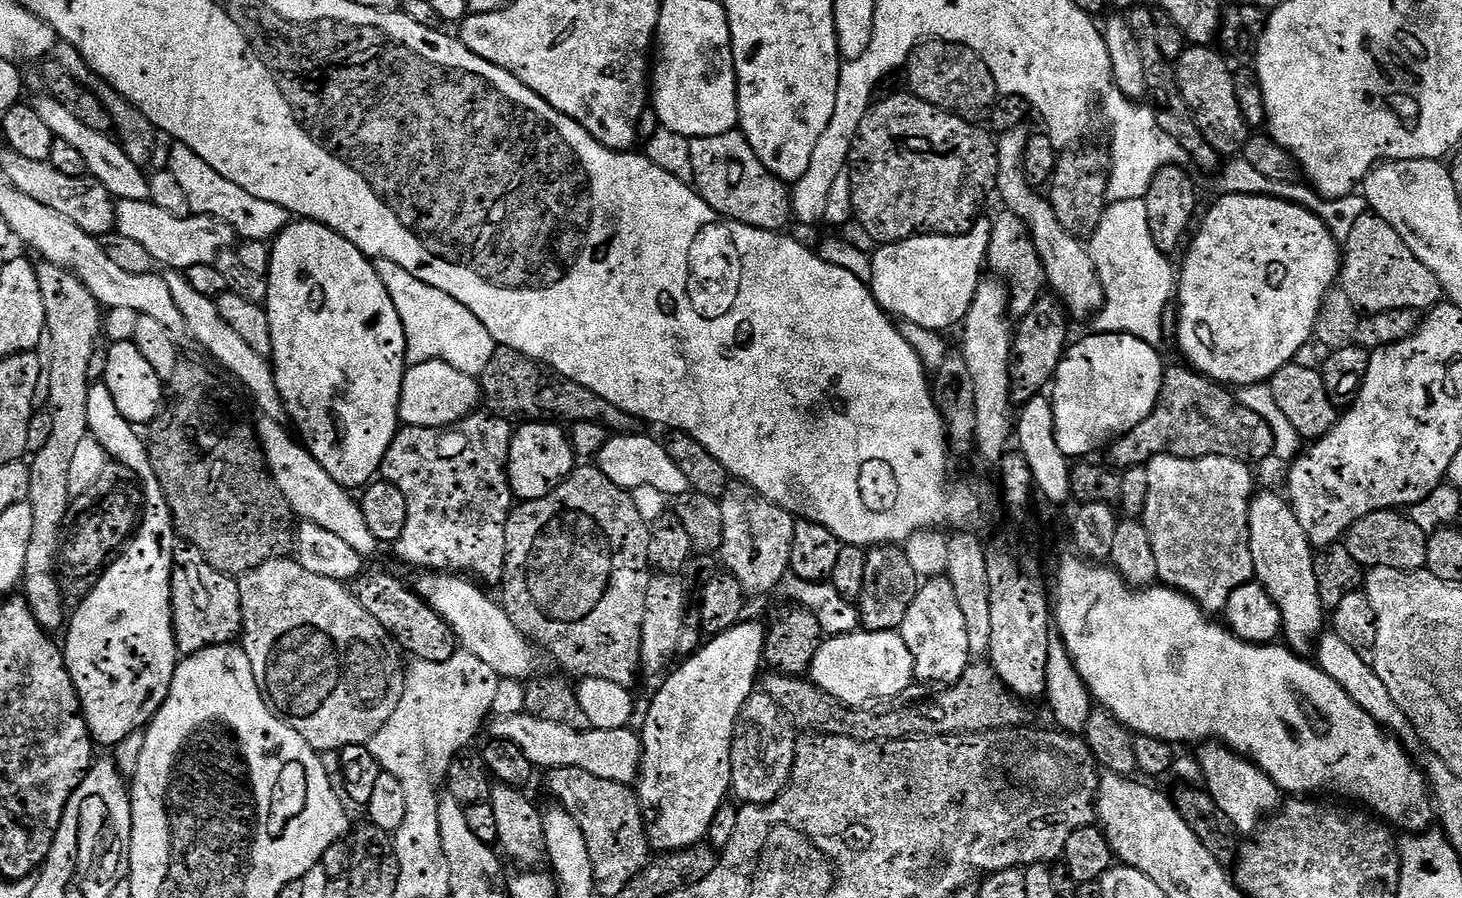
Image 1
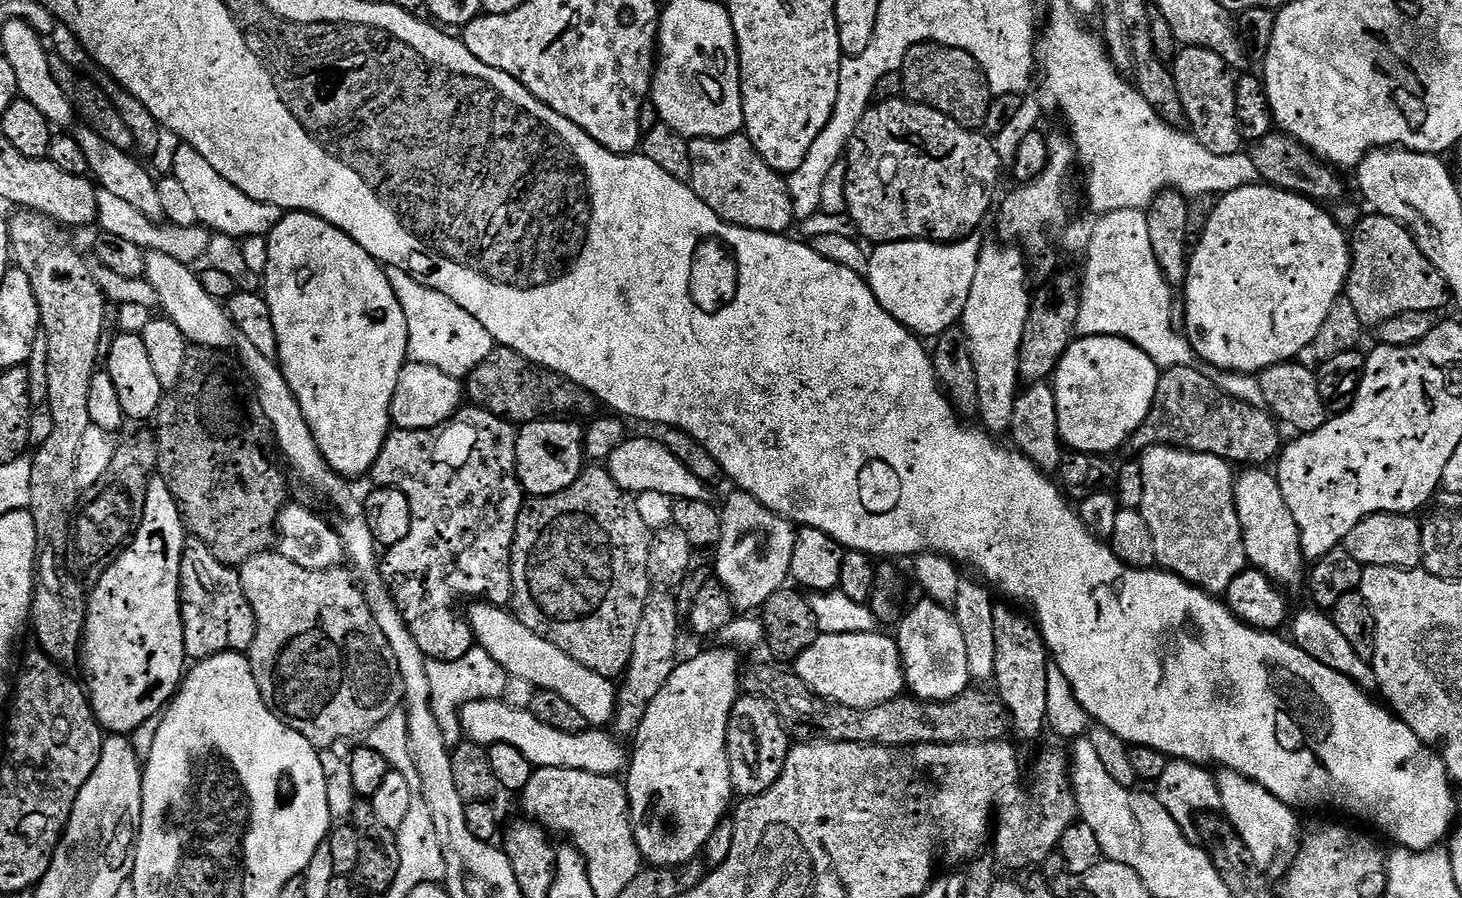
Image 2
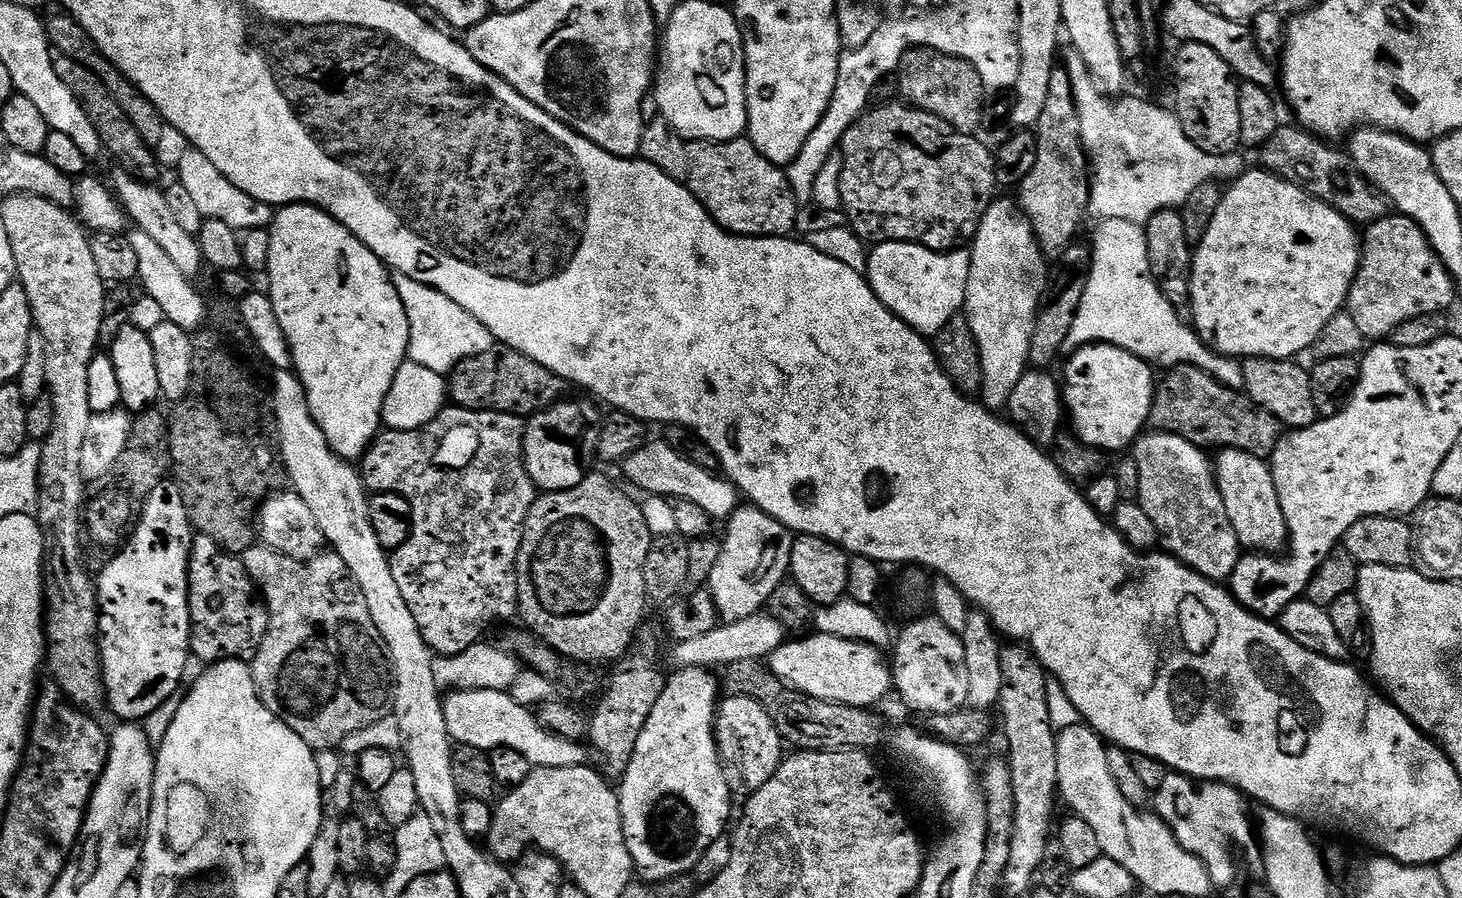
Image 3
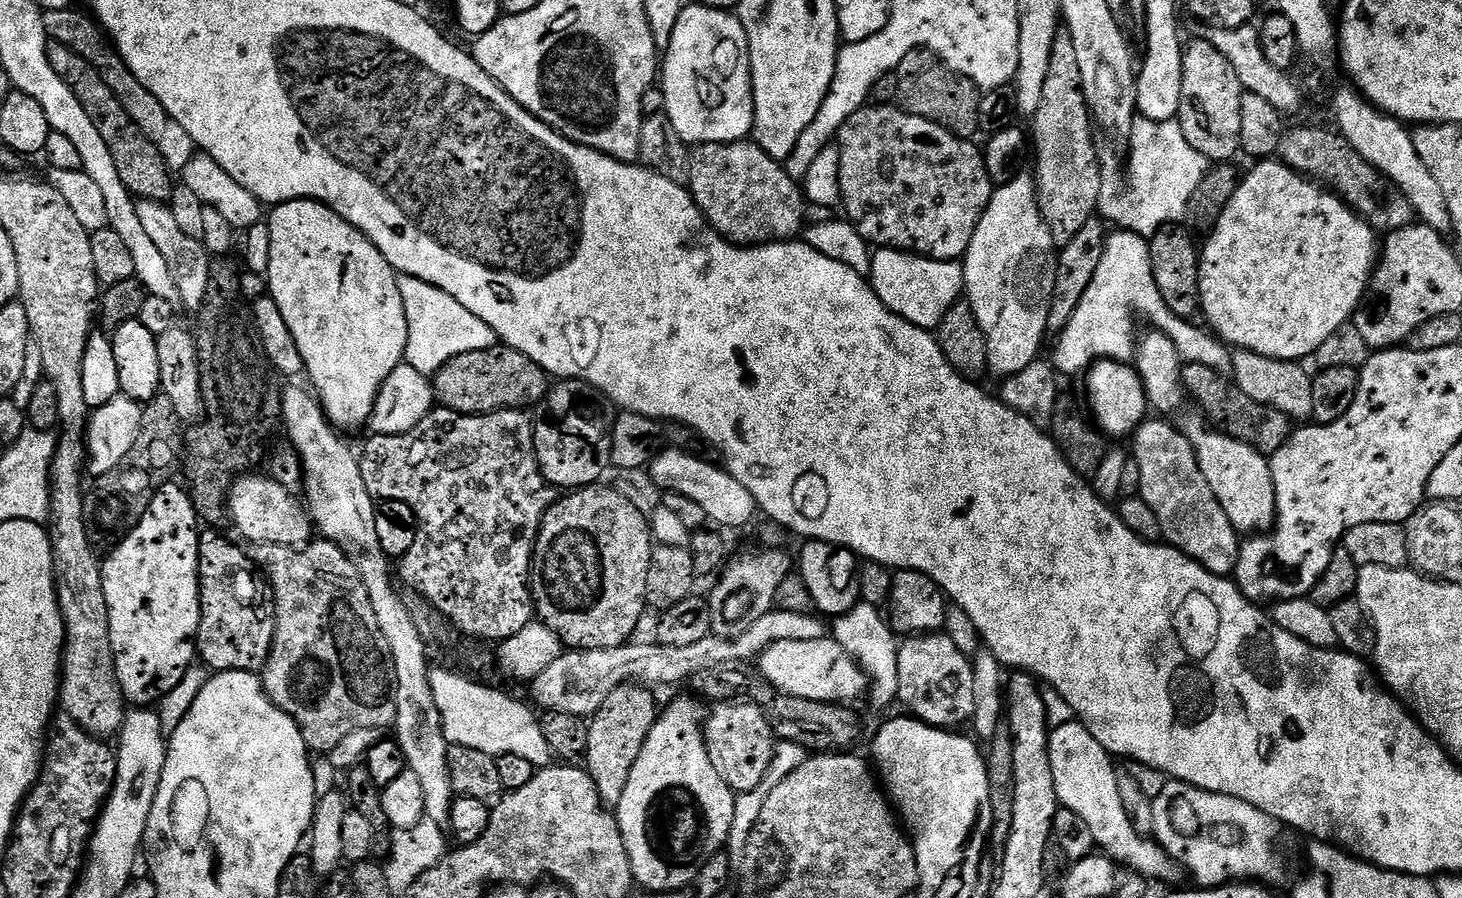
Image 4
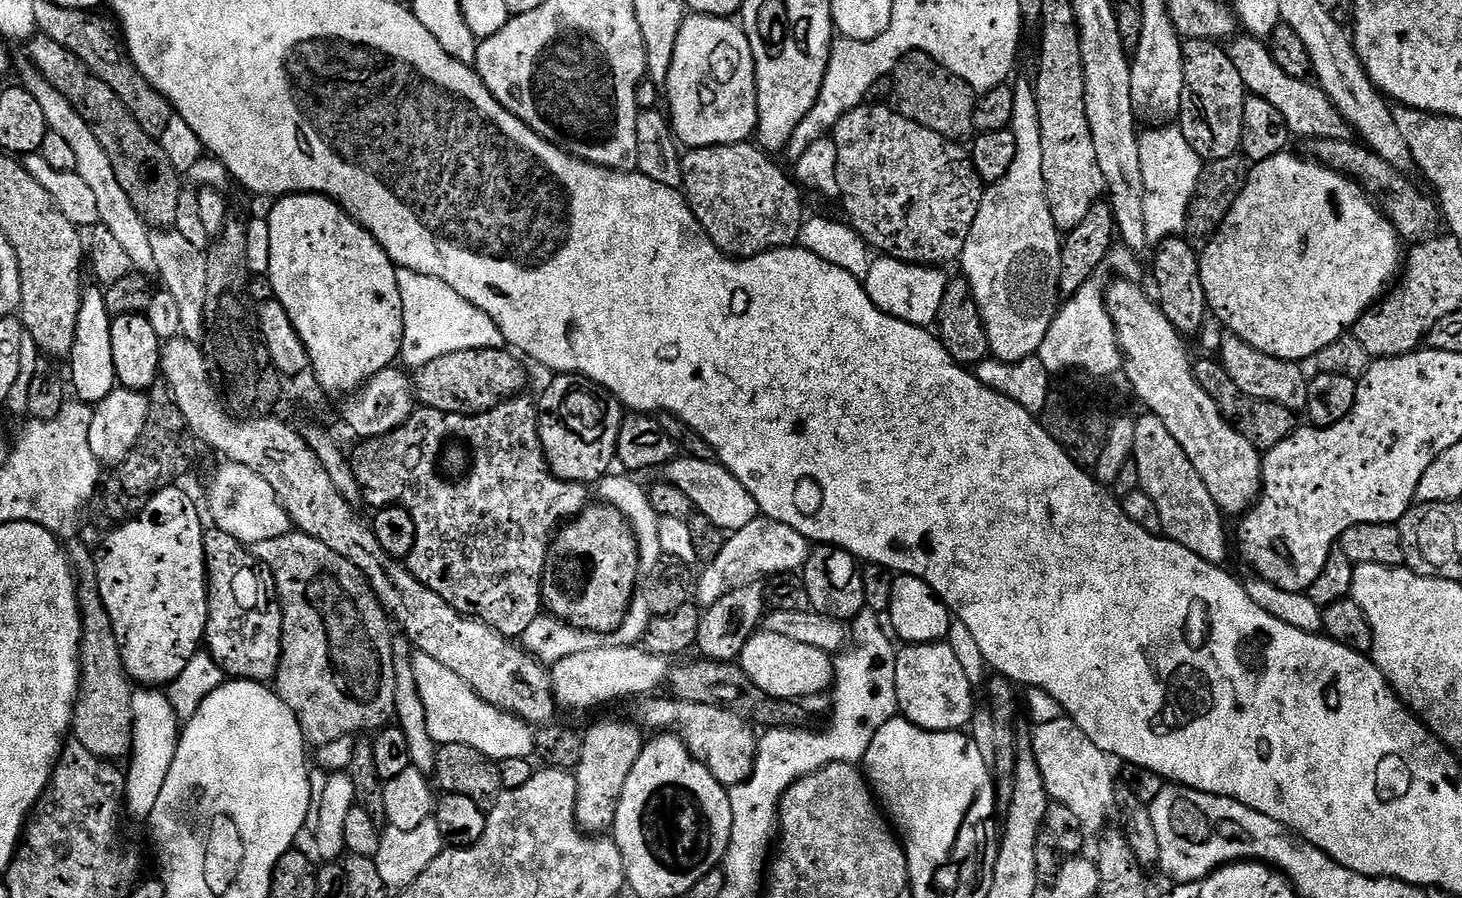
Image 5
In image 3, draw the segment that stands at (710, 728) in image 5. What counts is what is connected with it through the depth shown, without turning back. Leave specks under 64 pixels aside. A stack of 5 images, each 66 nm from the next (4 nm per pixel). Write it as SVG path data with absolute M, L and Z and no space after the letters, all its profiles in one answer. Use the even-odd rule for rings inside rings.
M729 695L719 701L716 709L716 745L728 788L736 798L747 798L766 786L786 756L786 745L780 739L770 714L749 696Z

